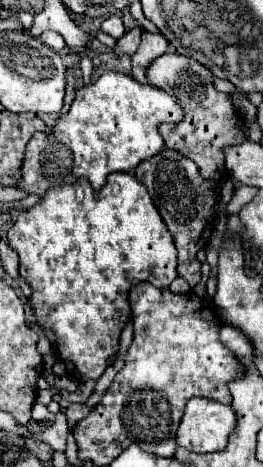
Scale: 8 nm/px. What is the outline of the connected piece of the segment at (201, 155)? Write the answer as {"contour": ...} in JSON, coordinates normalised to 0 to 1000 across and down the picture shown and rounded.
{"contour":[[[624,113],[593,131],[578,131],[555,148],[555,165],[578,186],[624,191],[700,233],[692,263],[608,268],[608,289],[624,293],[631,315],[692,328],[700,336],[722,336],[753,353],[768,379],[837,392],[867,375],[852,358],[844,319],[867,310],[913,310],[913,302],[935,298],[928,259],[897,238],[882,208],[814,191],[814,165],[798,148],[783,148],[745,126],[684,113]]]}

